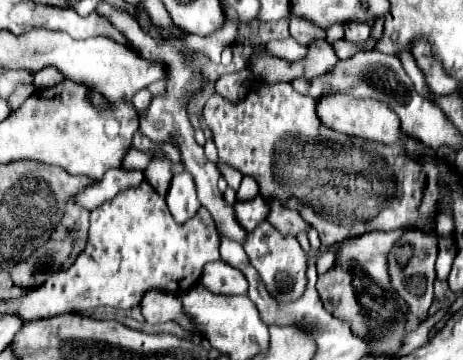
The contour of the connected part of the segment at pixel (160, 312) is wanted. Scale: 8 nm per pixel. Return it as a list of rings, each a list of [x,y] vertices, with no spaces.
[[[147,291],[141,307],[147,323],[163,323],[173,319],[185,329],[195,329],[195,321],[183,311],[183,303],[177,295],[169,295],[165,291]]]

